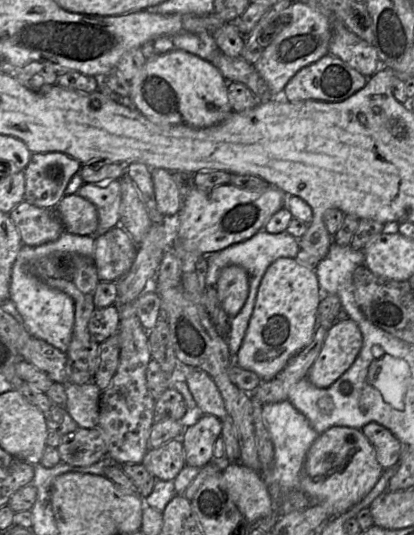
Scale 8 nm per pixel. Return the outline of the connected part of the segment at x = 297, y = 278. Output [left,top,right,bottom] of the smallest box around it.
[235,257,321,381]

